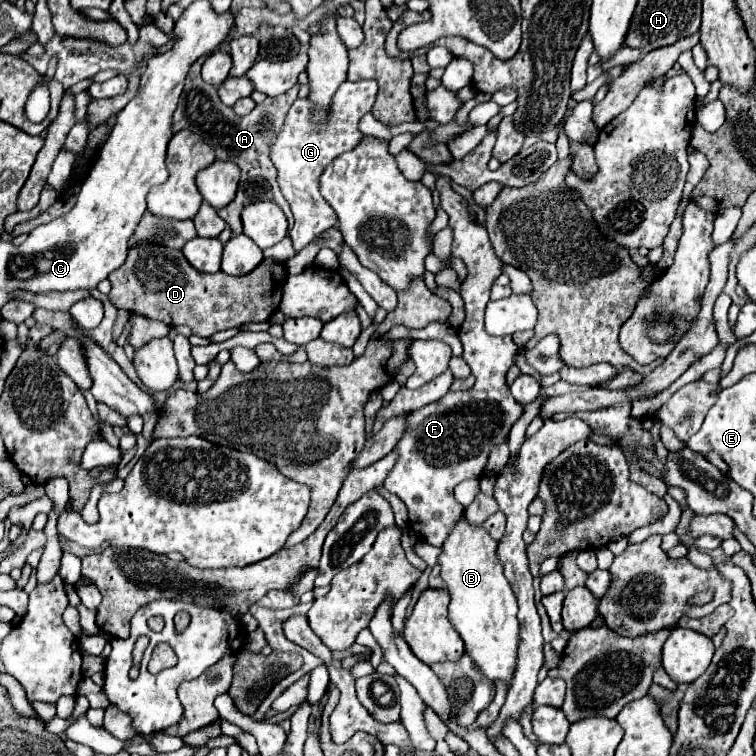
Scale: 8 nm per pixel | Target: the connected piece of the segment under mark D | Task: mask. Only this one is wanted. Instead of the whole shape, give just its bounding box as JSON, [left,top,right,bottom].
[109,242,287,338]

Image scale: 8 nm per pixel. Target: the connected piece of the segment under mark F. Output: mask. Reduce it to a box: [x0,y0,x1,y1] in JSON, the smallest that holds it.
[383,176,564,546]

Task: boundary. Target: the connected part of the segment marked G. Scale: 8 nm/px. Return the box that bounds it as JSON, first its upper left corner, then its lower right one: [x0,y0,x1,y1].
[271,80,377,250]

